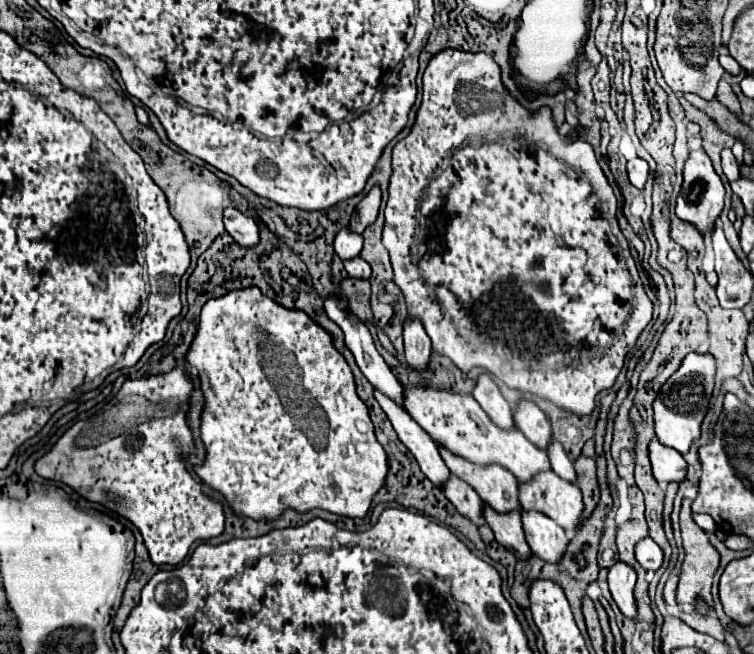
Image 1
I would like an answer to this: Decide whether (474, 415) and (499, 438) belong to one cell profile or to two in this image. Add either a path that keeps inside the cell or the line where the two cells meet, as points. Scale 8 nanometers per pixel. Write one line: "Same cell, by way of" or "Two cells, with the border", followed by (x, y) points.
Same cell, by way of (488, 426)

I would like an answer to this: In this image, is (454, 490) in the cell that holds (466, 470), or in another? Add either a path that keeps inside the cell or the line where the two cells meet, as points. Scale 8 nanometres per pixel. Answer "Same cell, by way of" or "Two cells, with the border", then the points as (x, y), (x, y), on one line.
Two cells, with the border (450, 474), (458, 476), (459, 480), (471, 485), (484, 503)

